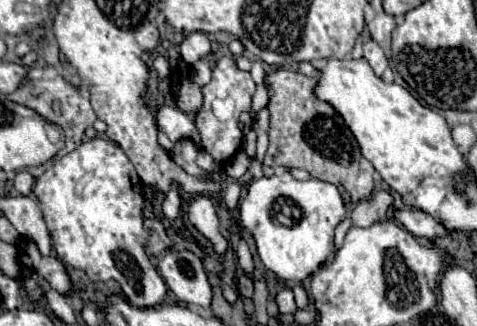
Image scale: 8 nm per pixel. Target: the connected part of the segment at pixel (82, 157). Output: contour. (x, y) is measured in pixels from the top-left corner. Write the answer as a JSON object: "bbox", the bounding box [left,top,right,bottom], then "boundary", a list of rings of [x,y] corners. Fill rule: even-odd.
{"bbox":[33,137,165,307],"boundary":[[[95,137],[89,141],[83,141],[75,151],[59,157],[53,161],[53,165],[35,179],[33,185],[33,195],[41,203],[41,211],[47,223],[47,229],[51,233],[57,257],[65,261],[67,265],[75,269],[83,269],[91,281],[107,281],[115,279],[125,297],[133,305],[141,307],[153,307],[165,301],[165,281],[157,273],[157,269],[151,265],[147,253],[145,253],[145,243],[149,239],[147,229],[143,227],[143,181],[135,173],[133,163],[129,157],[123,153],[123,149],[117,143],[111,143],[109,139]]]}

